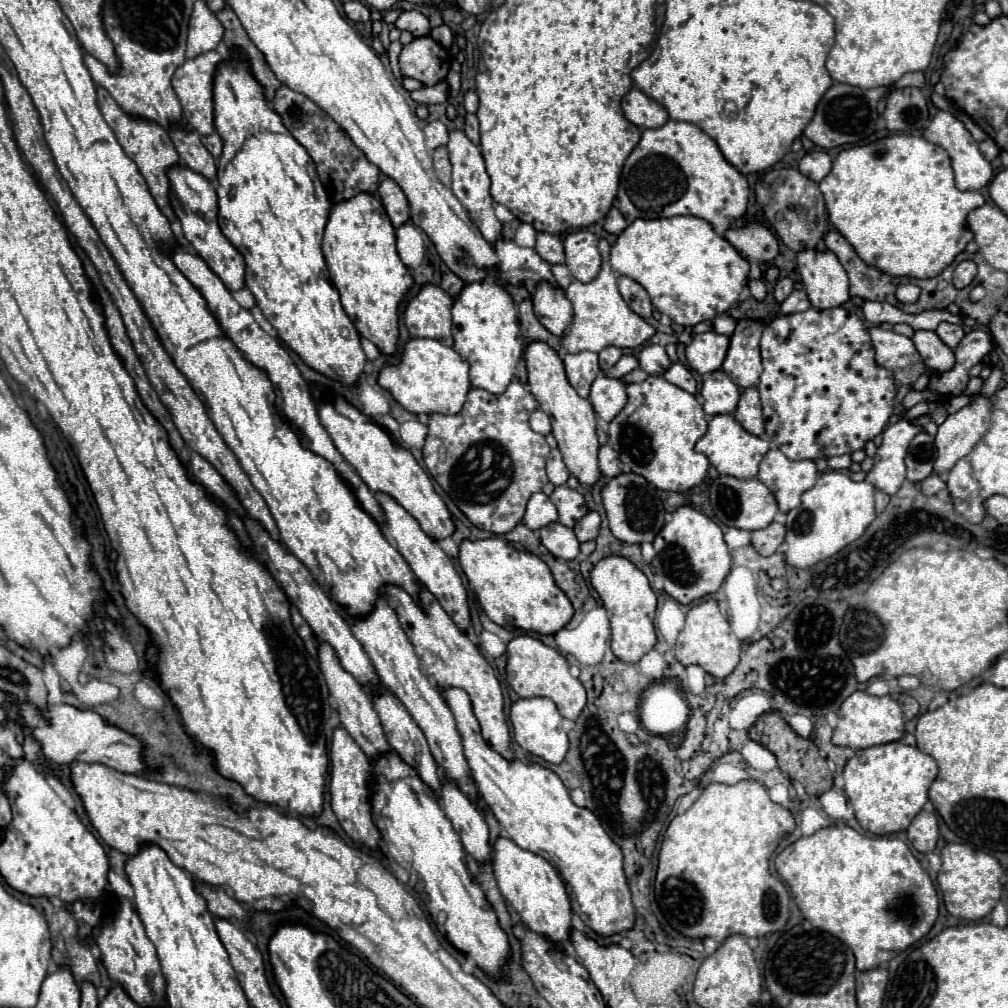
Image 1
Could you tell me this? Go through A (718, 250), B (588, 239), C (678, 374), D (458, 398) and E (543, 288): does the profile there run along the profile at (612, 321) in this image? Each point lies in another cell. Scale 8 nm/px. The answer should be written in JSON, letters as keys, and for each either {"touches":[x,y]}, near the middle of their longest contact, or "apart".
{"A":{"touches":[612,269]},"B":{"touches":[592,279]},"C":"apart","D":"apart","E":{"touches":[572,312]}}

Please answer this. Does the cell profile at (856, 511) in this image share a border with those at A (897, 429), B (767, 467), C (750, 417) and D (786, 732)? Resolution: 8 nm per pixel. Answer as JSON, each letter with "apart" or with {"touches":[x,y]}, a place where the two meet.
{"A":{"touches":[870,484]},"B":{"touches":[801,494]},"C":"apart","D":"apart"}

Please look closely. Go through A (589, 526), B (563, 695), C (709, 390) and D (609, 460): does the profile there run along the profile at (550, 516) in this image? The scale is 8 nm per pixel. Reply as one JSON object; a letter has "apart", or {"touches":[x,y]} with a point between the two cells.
{"A":"apart","B":"apart","C":"apart","D":"apart"}

